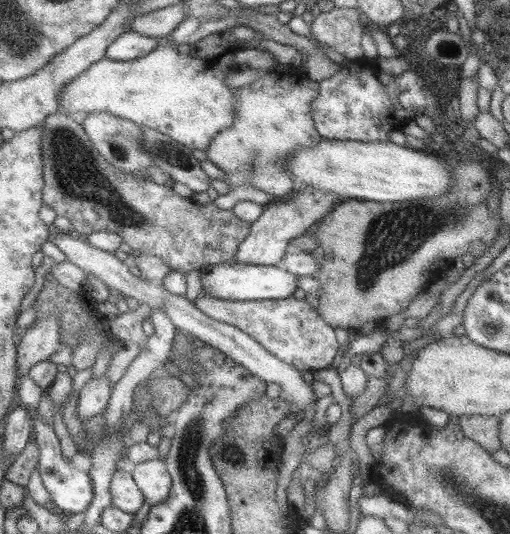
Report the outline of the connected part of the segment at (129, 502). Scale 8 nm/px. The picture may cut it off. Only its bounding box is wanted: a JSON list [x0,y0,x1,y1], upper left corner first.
[110,467,143,514]

